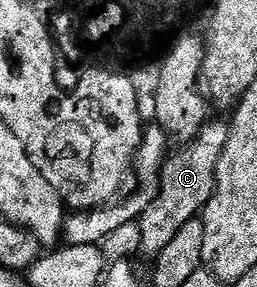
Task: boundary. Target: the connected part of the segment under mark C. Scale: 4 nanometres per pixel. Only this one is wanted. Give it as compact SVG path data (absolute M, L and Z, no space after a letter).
M208 120L203 129L192 141L182 146L180 153L172 152L163 162L163 169L159 172L159 190L157 199L149 203L147 210L139 216L137 228L139 228L139 241L143 244L143 253L149 259L155 259L159 253L165 251L177 236L177 231L185 227L185 223L196 220L197 215L202 214L203 208L209 203L209 199L215 193L215 180L217 179L217 163L221 163L221 155L225 151L225 143L229 143L230 124L226 120Z

